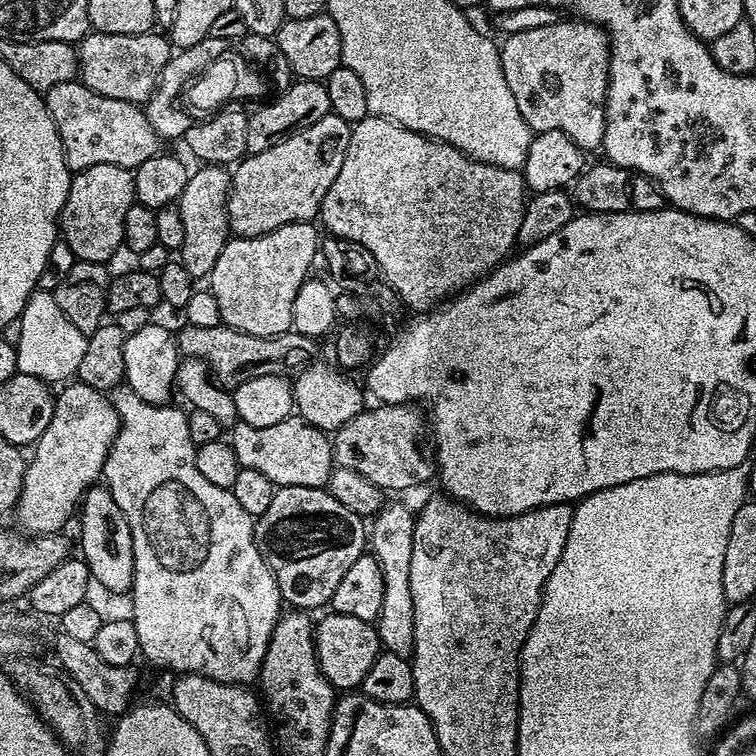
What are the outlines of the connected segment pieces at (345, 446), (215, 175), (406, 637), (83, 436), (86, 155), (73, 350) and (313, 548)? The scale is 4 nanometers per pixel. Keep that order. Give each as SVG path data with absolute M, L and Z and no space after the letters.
M386 404L383 406L372 406L363 412L359 412L348 423L344 423L333 433L333 461L337 467L352 469L374 482L382 490L389 493L400 492L411 484L420 484L428 476L428 471L433 471L434 460L429 455L430 448L424 445L424 432L426 436L426 420L415 412L415 407L408 404Z
M205 164L189 175L186 190L182 190L178 207L182 214L182 246L178 249L178 261L194 278L211 277L218 254L228 245L228 195L232 189L232 178L227 167Z
M385 503L370 520L370 552L382 569L382 610L378 610L374 627L380 647L385 652L411 657L414 646L414 598L410 598L410 558L414 554L413 509L404 504Z
M79 380L67 383L64 387L66 388L56 396L54 418L36 441L33 449L35 452L25 465L23 488L14 509L14 516L17 516L20 524L19 529L29 535L54 533L65 529L64 524L71 514L73 517L84 493L101 477L109 446L120 428L120 416L115 403L103 391L84 385Z
M79 79L67 80L54 86L49 92L43 93L43 98L44 103L48 106L50 118L62 138L64 157L73 173L103 163L134 170L142 166L146 158L154 158L161 151L162 139L147 120L147 114L141 105L131 104L118 98L106 98L90 90L85 84L81 84Z
M39 289L33 292L19 318L19 328L16 338L17 371L50 384L58 380L67 381L77 373L86 352L87 337L68 320L51 291Z
M310 486L277 487L273 500L266 514L255 517L254 538L266 566L274 574L278 582L280 599L285 605L296 610L313 610L331 605L334 590L338 590L338 582L354 562L366 552L366 524L354 510L338 502L331 496L327 487L311 488Z

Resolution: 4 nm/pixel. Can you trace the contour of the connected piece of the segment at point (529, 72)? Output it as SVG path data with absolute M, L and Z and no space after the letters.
M560 18L552 25L505 35L499 45L502 74L506 74L506 86L510 86L510 94L514 94L514 102L518 102L518 110L522 110L522 118L526 118L533 133L562 130L562 134L569 136L582 150L599 149L604 142L606 126L604 103L608 93L610 66L608 33L597 24L579 18L568 19L572 20Z

